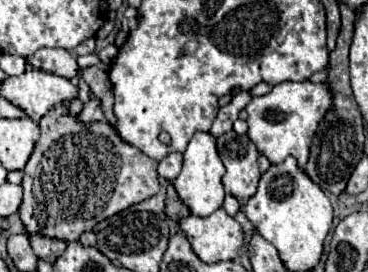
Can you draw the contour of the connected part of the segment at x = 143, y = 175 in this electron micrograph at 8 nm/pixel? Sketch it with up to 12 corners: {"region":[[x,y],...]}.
{"region":[[39,121],[27,233],[77,241],[159,193],[157,161],[107,121]]}

